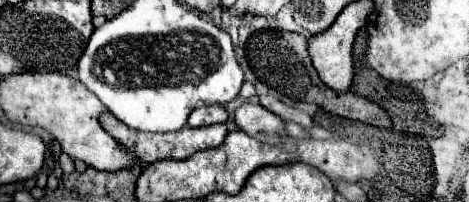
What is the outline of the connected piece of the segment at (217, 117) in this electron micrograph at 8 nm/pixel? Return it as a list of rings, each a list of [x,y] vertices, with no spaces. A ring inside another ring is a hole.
[[[207,105],[207,107],[197,107],[189,119],[189,127],[205,127],[205,125],[215,125],[215,123],[225,123],[227,121],[227,111],[221,105]]]

